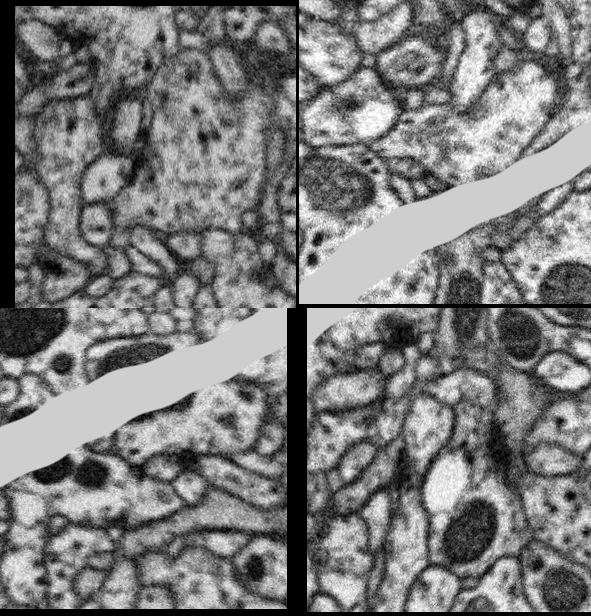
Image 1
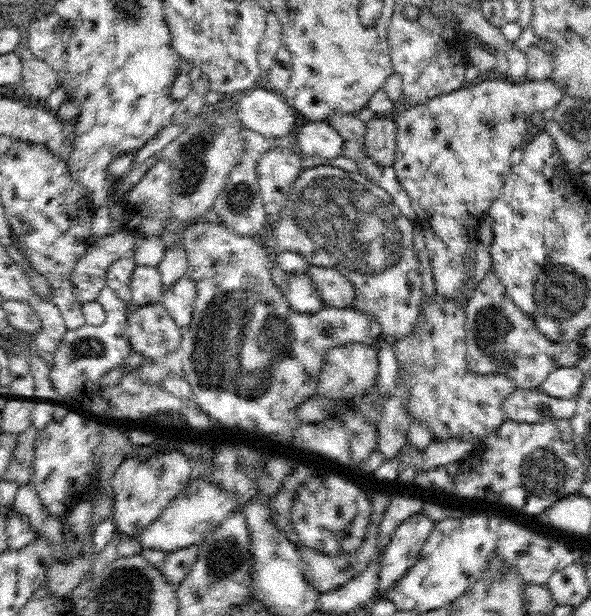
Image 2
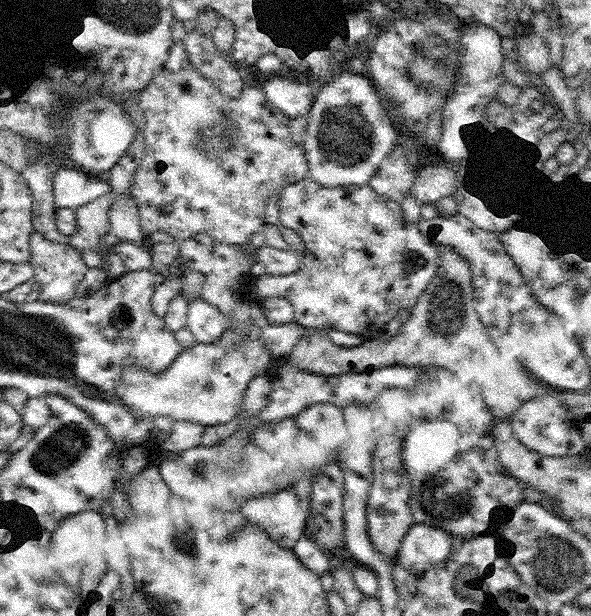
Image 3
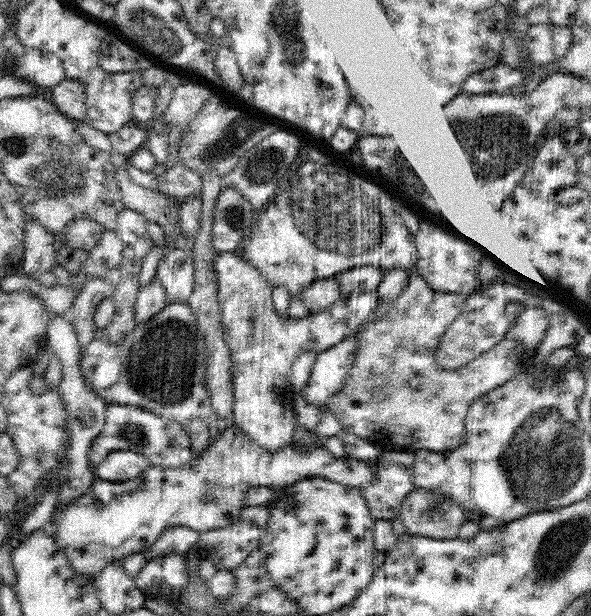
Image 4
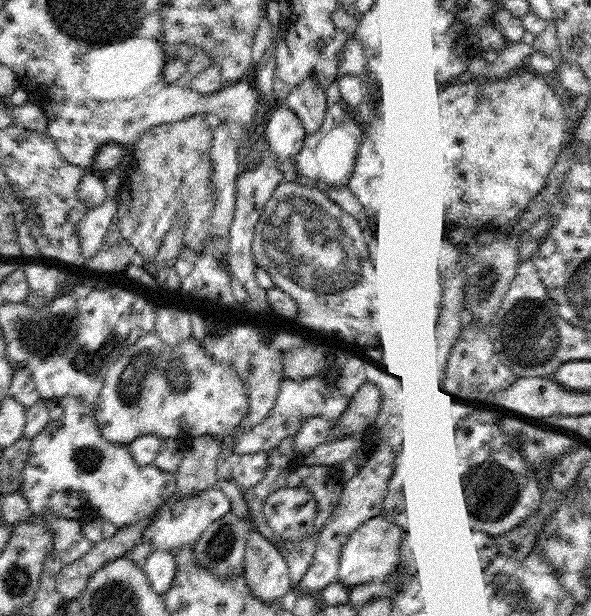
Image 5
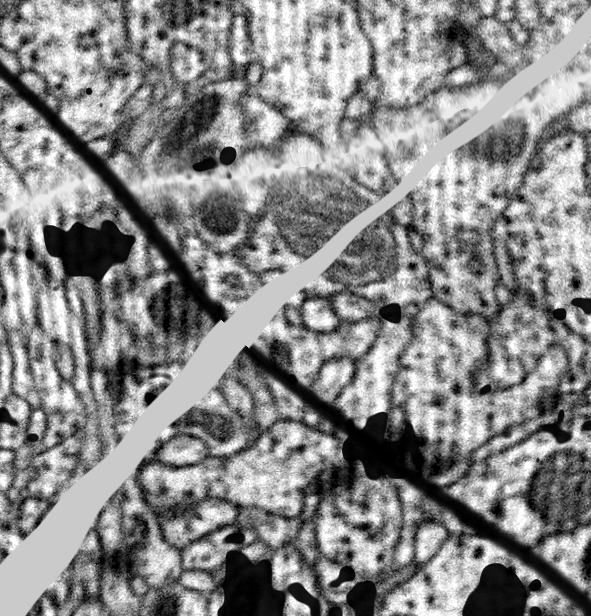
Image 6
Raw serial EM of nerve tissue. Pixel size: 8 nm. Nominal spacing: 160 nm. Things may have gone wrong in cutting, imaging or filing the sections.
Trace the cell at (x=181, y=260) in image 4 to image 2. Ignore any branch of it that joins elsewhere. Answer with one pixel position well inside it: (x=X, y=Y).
(x=181, y=299)

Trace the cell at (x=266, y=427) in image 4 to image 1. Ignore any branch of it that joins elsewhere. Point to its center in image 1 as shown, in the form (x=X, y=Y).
(x=235, y=313)

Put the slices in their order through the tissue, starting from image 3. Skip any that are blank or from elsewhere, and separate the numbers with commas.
3, 1, 5, 2, 6, 4

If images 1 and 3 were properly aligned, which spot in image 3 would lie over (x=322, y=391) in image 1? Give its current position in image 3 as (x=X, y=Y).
(x=284, y=371)

